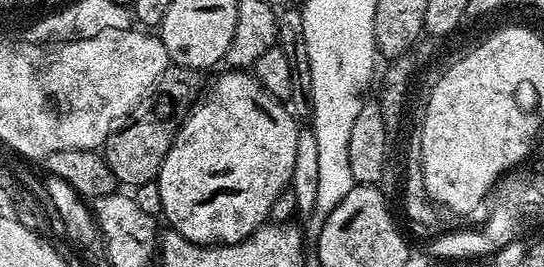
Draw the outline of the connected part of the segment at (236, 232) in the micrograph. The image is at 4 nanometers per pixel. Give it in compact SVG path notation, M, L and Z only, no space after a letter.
M237 68L228 72L219 75L210 86L208 83L207 93L177 130L173 147L155 179L159 196L163 196L163 218L176 233L199 246L230 246L248 238L268 219L271 204L290 185L295 168L299 123L257 83L252 73Z

